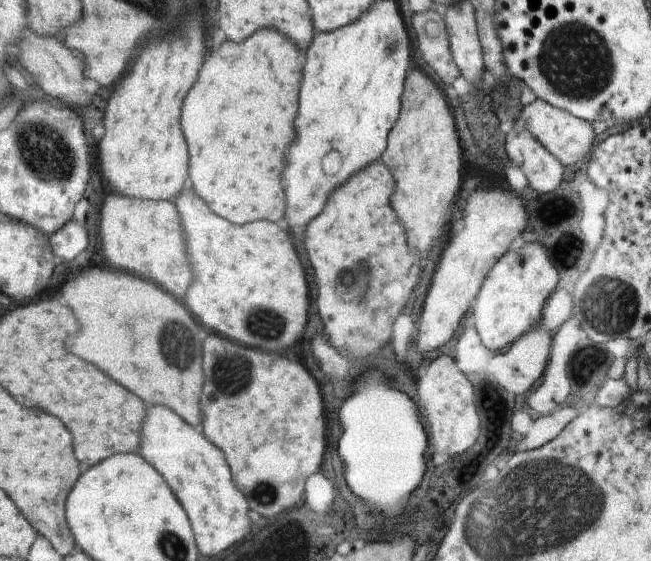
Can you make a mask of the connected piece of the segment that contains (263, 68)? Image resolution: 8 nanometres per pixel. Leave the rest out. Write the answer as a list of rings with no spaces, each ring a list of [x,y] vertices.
[[[273,28],[258,29],[242,42],[224,41],[202,63],[197,81],[184,97],[180,124],[189,150],[189,184],[214,214],[237,225],[284,218],[287,204],[280,176],[286,166],[286,148],[296,138],[293,122],[299,109],[303,63],[302,50]]]

